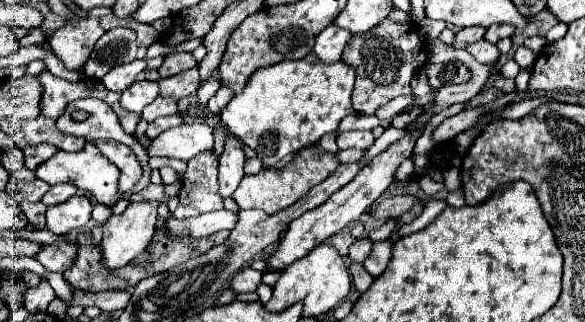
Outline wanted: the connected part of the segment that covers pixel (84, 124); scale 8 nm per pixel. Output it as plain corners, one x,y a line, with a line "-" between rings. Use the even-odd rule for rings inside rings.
78,99
74,103
70,103
66,107
66,113
62,113
56,121
56,127
66,133
66,135
80,135
88,141
94,141
94,139
114,139
118,143
124,143
128,145
134,153
136,153
136,159
142,167
142,179
134,185
134,189
130,193
136,193
136,191
142,191
144,187
150,185
150,167
148,167
148,157
146,157
146,149
132,137
128,135
126,131
122,131
120,123
118,123
118,117
116,113
100,99
-
72,113
88,113
86,119
74,119

